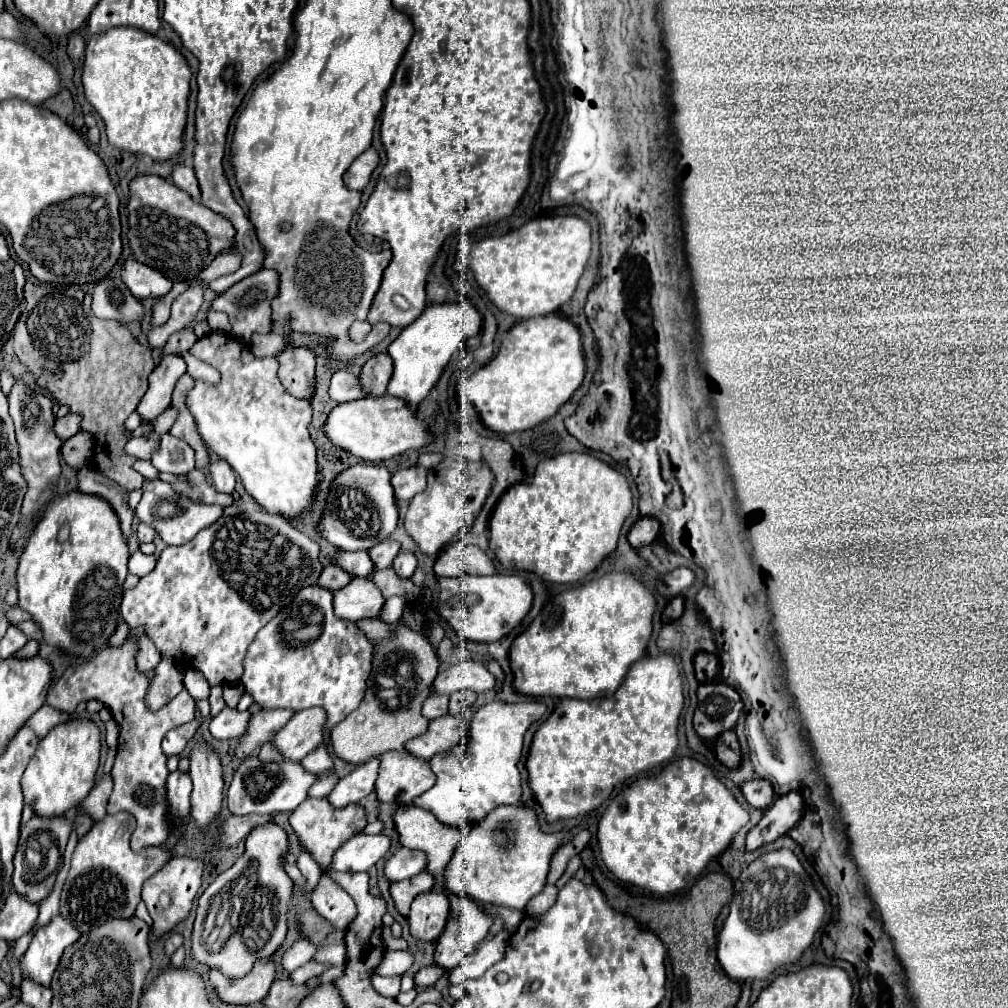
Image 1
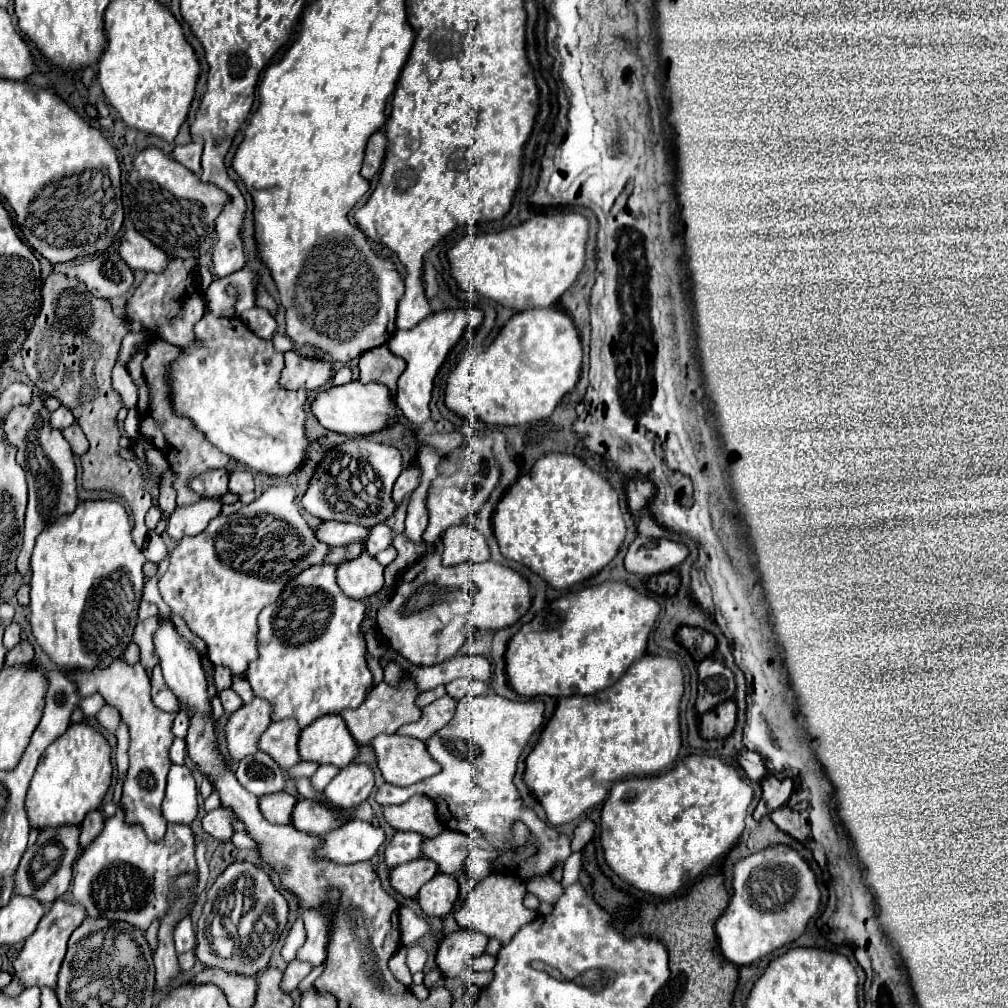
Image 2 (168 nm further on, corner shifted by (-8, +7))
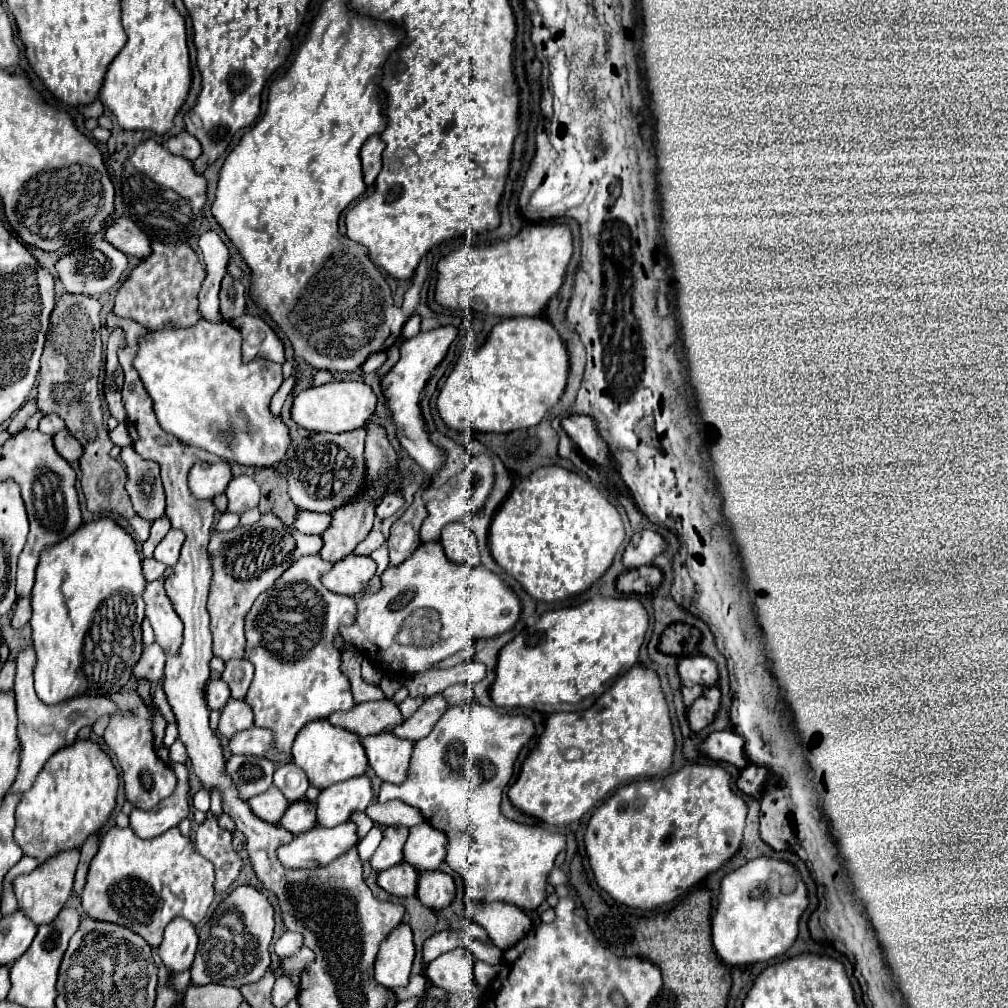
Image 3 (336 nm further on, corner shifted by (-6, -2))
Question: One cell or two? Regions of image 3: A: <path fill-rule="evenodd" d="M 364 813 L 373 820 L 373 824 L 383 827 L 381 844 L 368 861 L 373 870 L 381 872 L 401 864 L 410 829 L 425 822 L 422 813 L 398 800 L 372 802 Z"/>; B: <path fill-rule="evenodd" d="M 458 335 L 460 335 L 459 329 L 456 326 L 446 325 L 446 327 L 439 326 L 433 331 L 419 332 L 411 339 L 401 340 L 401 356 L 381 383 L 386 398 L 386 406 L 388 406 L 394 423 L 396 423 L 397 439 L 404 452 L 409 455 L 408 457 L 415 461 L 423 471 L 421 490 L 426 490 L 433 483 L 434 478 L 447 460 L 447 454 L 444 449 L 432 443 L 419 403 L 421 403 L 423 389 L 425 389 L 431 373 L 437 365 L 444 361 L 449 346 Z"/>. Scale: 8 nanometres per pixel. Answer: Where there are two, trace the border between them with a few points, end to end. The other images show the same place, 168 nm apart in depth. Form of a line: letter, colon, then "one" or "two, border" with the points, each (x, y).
A: two, border (383, 828), (386, 826), (404, 825), (409, 830)
B: one

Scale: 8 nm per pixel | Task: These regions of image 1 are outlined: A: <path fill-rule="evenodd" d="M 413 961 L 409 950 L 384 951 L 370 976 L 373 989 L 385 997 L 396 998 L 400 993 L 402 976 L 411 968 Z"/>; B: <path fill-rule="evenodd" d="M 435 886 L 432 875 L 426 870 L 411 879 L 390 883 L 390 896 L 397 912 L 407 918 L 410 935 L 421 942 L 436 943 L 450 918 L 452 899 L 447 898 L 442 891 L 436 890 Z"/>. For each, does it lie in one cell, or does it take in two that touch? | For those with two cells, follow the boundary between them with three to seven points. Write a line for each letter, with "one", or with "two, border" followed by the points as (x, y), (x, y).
A: two, border (373, 973), (387, 975), (401, 976)
B: two, border (434, 887), (419, 894), (412, 901), (407, 917)

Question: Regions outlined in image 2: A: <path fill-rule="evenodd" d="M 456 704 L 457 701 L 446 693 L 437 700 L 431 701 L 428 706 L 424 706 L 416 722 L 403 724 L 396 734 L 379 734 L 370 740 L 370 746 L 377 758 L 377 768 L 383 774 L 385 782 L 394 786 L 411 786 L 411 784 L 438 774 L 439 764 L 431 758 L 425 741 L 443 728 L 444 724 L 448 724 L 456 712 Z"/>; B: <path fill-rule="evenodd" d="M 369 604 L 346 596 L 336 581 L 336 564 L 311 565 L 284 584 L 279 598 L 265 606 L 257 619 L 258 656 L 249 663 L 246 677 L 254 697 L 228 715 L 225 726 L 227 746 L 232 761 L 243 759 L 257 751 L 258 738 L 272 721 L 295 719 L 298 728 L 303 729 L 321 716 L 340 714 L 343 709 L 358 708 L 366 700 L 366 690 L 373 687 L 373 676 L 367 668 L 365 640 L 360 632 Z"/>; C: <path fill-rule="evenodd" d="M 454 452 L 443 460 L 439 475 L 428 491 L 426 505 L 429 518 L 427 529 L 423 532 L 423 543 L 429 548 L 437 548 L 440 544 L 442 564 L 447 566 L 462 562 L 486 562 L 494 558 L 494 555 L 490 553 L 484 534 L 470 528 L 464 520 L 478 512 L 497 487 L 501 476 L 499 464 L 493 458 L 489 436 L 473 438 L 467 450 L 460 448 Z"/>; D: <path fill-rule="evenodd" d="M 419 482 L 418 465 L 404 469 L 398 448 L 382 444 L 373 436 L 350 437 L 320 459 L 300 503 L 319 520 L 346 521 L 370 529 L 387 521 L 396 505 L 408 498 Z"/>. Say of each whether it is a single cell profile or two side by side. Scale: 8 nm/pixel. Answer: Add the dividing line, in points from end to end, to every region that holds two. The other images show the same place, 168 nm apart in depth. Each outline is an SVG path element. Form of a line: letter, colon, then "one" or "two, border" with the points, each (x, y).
A: two, border (397, 733), (415, 737), (424, 743)
B: two, border (254, 697), (261, 697), (270, 705), (271, 721)
C: two, border (463, 523), (449, 525), (442, 532), (440, 544)
D: two, border (403, 468), (390, 492), (390, 497), (395, 505)

